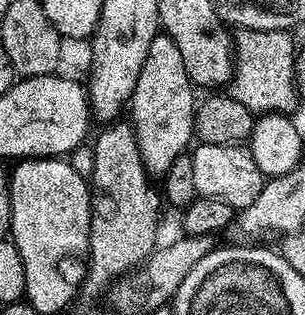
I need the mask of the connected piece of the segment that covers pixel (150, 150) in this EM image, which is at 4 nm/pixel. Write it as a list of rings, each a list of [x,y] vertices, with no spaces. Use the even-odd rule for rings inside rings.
[[[158,32],[147,48],[147,60],[139,68],[139,80],[135,80],[135,92],[127,103],[127,110],[133,113],[131,125],[137,134],[137,143],[145,169],[150,172],[164,172],[170,168],[175,157],[186,153],[189,141],[195,138],[195,87],[183,68],[183,55],[175,48],[175,40],[164,32]]]

